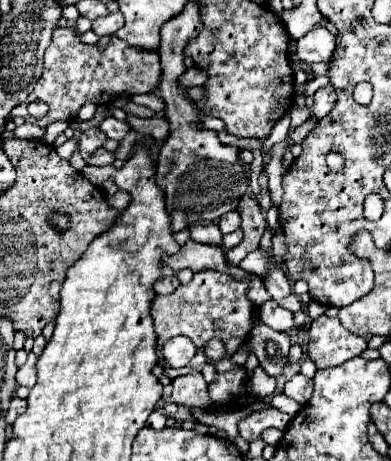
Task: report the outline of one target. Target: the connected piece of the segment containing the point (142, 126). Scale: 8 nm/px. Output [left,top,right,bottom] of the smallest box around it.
[128,115,170,141]

